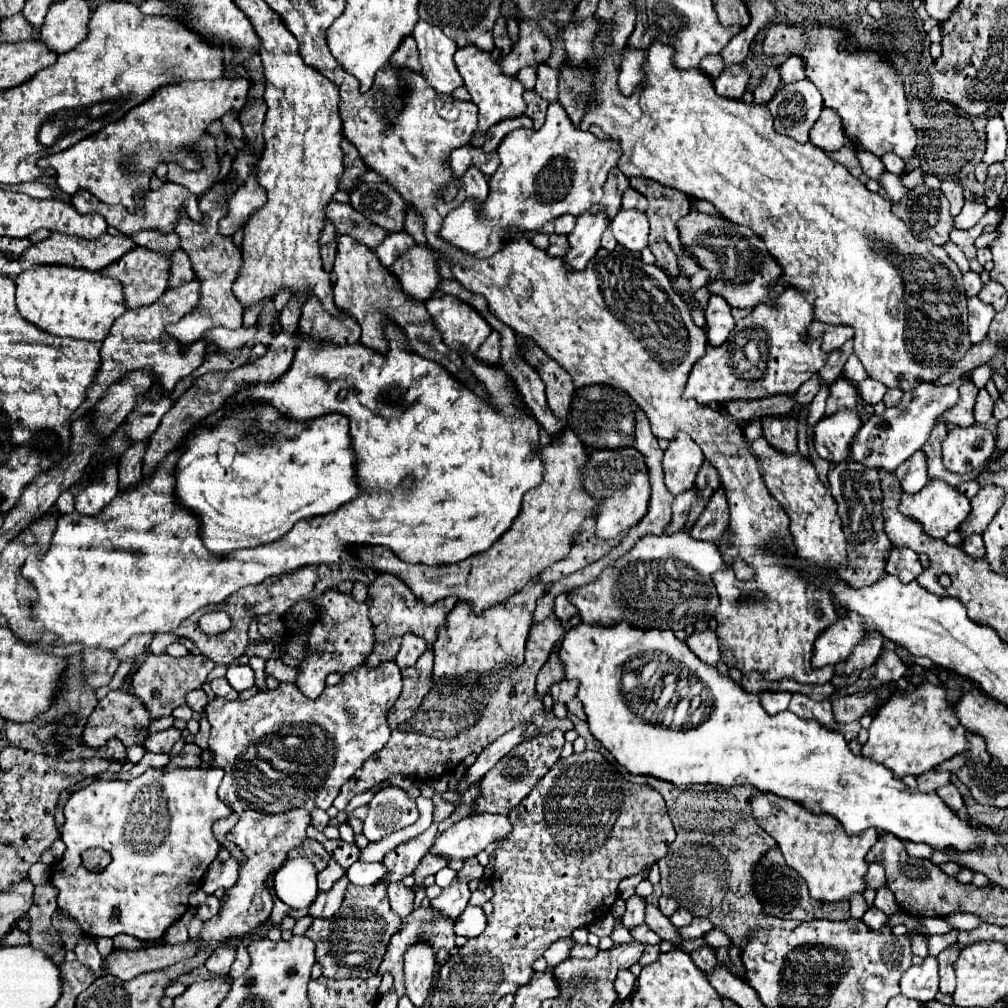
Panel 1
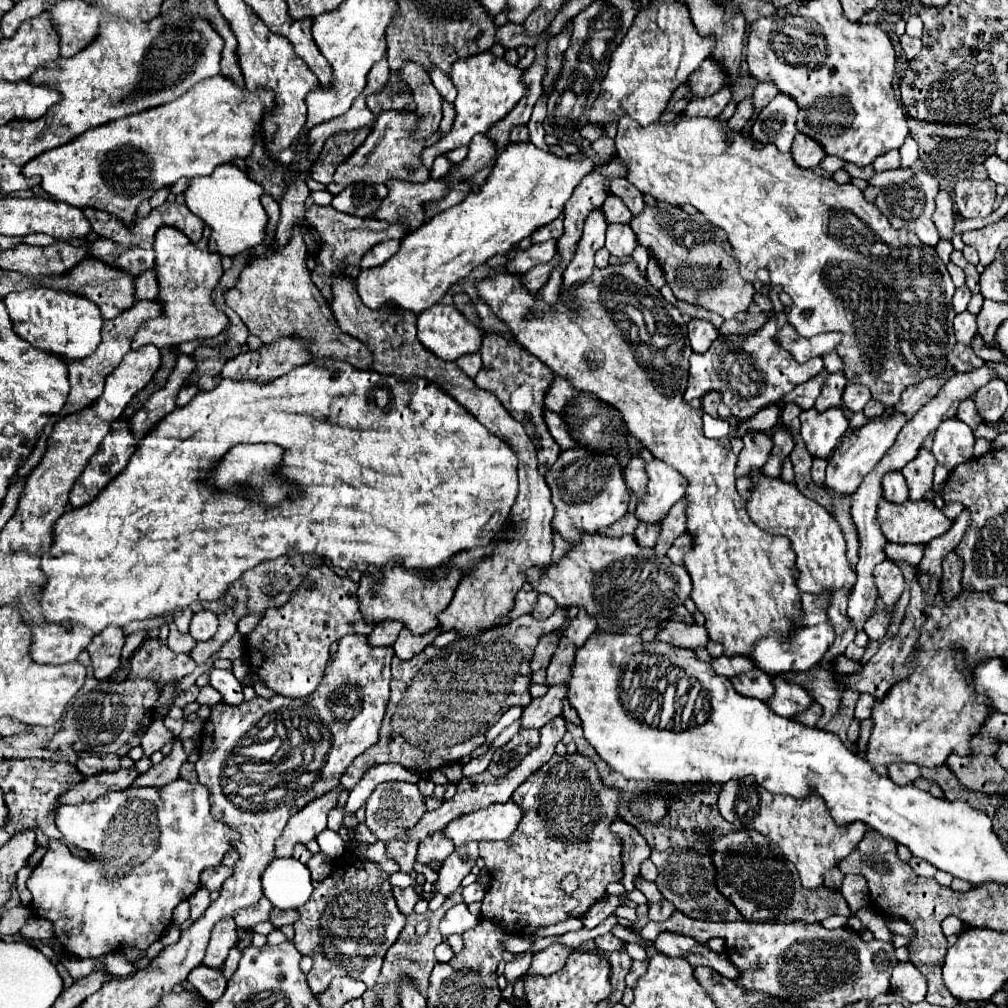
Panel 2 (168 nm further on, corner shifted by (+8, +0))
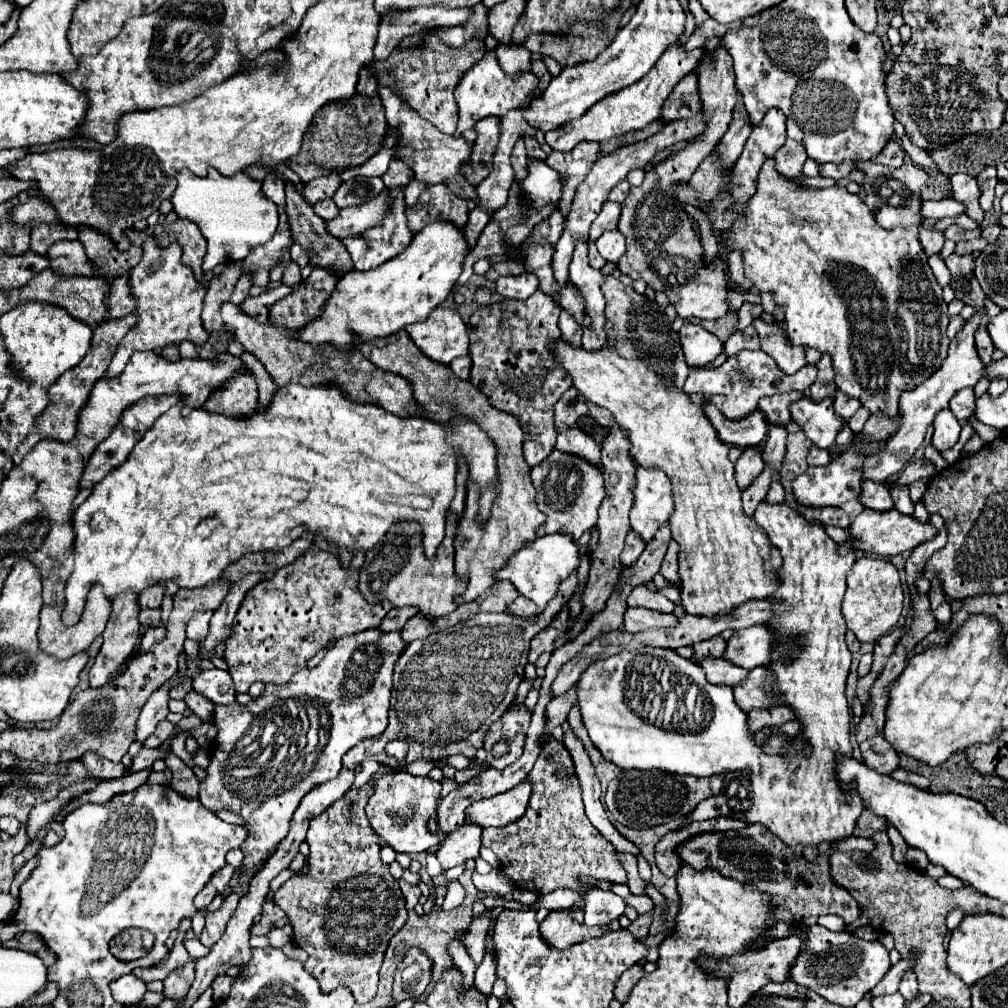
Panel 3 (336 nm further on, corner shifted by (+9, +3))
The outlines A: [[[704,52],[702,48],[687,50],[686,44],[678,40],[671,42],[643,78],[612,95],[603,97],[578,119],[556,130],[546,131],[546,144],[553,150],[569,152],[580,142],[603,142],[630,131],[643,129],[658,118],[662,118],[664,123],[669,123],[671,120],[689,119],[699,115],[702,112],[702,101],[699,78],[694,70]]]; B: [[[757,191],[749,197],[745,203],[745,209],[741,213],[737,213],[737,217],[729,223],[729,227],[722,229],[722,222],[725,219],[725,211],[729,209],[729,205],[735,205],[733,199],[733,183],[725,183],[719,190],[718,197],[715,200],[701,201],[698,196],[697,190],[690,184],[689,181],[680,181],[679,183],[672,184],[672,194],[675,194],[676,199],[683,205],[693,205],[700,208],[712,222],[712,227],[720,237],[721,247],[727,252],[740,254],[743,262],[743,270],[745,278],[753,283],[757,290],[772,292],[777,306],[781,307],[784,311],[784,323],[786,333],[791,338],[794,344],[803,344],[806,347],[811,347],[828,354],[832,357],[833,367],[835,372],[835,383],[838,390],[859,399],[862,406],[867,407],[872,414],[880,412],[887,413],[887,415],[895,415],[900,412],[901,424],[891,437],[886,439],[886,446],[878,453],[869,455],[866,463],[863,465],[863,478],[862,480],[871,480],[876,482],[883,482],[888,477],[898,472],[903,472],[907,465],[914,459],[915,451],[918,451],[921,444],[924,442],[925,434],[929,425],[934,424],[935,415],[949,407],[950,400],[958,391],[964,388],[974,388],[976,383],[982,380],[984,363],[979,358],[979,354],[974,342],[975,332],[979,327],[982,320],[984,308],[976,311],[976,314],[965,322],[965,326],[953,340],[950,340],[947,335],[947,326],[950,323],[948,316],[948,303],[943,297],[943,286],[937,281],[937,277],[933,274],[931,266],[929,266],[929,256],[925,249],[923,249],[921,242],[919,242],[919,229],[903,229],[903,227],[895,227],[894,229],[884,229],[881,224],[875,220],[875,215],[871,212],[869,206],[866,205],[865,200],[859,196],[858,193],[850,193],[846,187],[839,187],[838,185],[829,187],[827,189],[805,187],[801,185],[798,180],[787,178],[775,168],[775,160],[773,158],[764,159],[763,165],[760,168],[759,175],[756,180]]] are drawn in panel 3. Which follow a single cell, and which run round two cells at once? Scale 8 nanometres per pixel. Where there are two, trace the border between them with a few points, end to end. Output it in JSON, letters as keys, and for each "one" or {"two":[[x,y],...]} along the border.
{"A":{"two":[[693,72],[689,72],[669,92],[661,107],[660,117]]},"B":{"two":[[950,340],[947,354],[940,365],[920,384],[905,390],[899,396],[898,411]]}}

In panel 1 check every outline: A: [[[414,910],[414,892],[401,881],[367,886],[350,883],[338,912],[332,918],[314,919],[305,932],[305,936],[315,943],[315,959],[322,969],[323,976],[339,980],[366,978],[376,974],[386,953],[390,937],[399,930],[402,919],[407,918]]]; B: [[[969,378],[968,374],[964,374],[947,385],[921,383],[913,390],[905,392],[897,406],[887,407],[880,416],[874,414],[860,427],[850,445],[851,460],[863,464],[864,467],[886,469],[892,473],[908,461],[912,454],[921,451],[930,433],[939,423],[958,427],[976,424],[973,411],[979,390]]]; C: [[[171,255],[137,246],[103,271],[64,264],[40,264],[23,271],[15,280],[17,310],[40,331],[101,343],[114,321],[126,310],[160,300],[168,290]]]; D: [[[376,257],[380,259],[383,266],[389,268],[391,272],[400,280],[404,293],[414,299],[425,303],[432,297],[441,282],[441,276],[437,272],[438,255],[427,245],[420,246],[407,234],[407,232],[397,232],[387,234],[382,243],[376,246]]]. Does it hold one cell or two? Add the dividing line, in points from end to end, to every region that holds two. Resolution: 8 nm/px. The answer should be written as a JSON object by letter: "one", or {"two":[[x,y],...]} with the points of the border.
{"A":{"two":[[387,884],[385,894],[388,903],[390,908],[401,919]]},"B":{"two":[[968,378],[959,388],[957,402],[938,420],[939,422]]},"C":{"two":[[102,272],[107,276],[114,277],[123,286],[124,301],[128,309]]},"D":{"two":[[415,244],[402,255],[389,268]]}}

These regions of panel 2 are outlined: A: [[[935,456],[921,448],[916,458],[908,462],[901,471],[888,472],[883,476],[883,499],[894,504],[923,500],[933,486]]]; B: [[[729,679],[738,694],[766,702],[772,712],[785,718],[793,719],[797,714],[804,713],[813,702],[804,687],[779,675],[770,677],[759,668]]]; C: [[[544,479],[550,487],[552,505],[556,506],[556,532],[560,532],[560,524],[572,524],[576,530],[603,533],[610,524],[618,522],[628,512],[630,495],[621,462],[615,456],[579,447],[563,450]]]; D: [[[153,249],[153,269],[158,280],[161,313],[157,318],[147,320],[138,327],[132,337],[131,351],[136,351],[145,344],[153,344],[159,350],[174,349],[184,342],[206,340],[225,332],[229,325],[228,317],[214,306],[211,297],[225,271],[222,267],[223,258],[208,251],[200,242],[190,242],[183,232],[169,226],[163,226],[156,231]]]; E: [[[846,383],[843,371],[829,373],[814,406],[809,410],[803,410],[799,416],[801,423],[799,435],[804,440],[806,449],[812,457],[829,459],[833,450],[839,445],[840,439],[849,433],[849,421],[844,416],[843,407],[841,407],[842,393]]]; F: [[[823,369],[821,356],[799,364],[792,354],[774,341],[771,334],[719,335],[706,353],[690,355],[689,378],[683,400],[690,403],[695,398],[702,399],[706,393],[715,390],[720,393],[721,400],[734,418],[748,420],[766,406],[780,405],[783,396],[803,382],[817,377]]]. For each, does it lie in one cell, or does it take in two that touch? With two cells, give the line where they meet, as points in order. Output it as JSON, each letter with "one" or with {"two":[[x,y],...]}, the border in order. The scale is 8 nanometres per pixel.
{"A":{"two":[[901,471],[907,485],[909,498]]},"B":{"two":[[771,677],[772,695],[769,700],[765,701]]},"C":"one","D":"one","E":{"two":[[813,406],[817,411],[823,411],[833,406],[840,407]]},"F":"one"}

